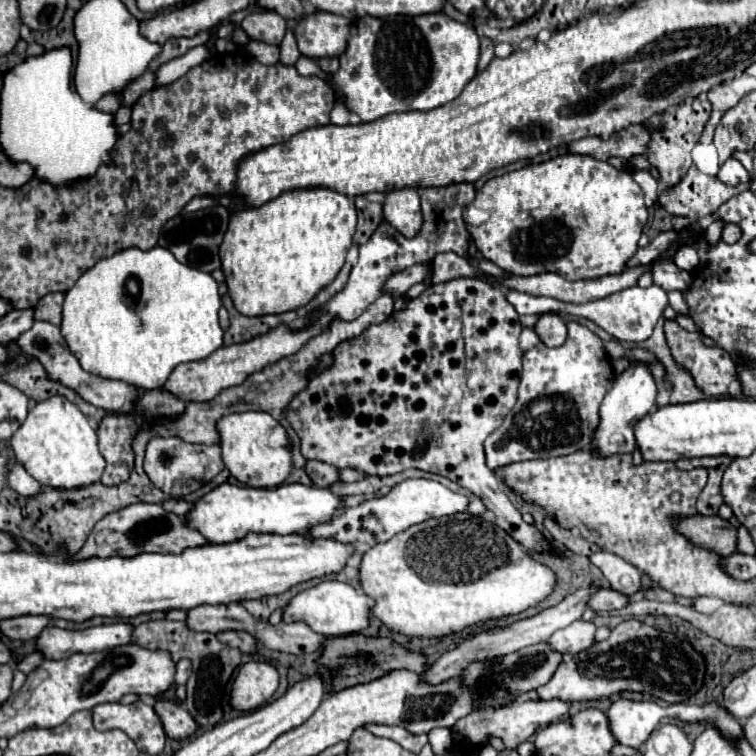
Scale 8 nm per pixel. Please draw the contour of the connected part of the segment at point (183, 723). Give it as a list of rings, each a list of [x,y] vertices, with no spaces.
[[[159,697],[155,701],[153,709],[159,715],[169,739],[183,741],[183,739],[191,737],[191,733],[195,733],[195,721],[191,721],[191,715],[183,707]]]

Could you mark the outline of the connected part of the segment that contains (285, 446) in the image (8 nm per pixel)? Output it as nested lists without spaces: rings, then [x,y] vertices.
[[[245,411],[227,415],[219,421],[219,435],[223,437],[221,449],[225,467],[247,487],[279,487],[295,469],[289,435],[269,413]]]

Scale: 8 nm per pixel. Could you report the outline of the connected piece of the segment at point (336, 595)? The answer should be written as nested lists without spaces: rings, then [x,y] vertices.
[[[321,581],[319,585],[297,593],[287,603],[287,607],[283,609],[283,621],[285,623],[303,621],[315,633],[321,633],[325,637],[329,637],[329,635],[349,635],[353,631],[367,627],[369,617],[371,617],[371,607],[373,607],[371,597],[357,593],[351,585],[341,583],[341,581]]]

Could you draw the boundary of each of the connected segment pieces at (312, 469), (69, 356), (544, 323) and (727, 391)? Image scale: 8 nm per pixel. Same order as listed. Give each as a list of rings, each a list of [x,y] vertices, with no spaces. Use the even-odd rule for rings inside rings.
[[[307,461],[305,463],[305,473],[309,475],[309,479],[313,481],[315,487],[323,487],[323,489],[329,489],[333,487],[335,483],[341,483],[341,477],[339,477],[339,469],[329,465],[329,463],[323,463],[323,461]]]
[[[35,321],[31,329],[27,329],[19,335],[17,345],[23,349],[23,353],[27,353],[29,357],[35,357],[43,365],[43,369],[51,381],[57,381],[57,383],[73,389],[83,401],[87,401],[99,409],[105,409],[107,413],[121,411],[125,405],[133,403],[141,395],[141,389],[135,385],[105,379],[105,377],[99,377],[99,375],[93,375],[93,373],[87,373],[85,369],[81,369],[79,359],[69,351],[69,347],[61,335],[61,329],[57,325],[51,325],[47,321]]]
[[[553,313],[541,315],[533,329],[539,335],[541,343],[547,345],[547,347],[559,347],[565,341],[565,337],[567,337],[565,321],[559,315],[553,315]]]
[[[671,319],[665,321],[665,337],[677,367],[683,371],[689,371],[697,389],[701,389],[707,397],[739,397],[741,395],[739,381],[735,377],[735,363],[731,361],[731,355],[727,351],[719,347],[707,347],[697,331],[689,333]]]

